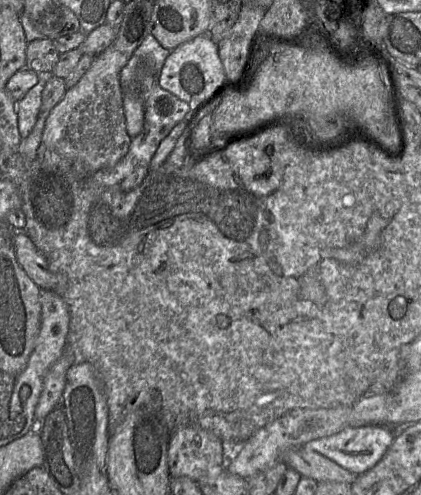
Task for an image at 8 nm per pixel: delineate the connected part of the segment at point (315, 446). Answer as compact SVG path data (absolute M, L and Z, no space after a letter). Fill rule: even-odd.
M366 425L346 428L339 433L313 439L302 445L305 449L316 451L355 475L373 468L384 456L396 436L394 426Z

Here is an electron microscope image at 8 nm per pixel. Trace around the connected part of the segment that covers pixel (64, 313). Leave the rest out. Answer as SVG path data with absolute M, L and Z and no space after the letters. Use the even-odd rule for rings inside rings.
M39 287L39 296L41 301L41 325L35 347L29 357L29 360L16 378L16 388L28 386L30 394L24 403L22 414L17 417L17 422L21 425L28 421L31 425L33 419L33 409L37 405L39 397L43 389L44 378L54 364L54 362L62 355L66 346L67 334L70 324L69 308L65 300L54 290L43 289Z

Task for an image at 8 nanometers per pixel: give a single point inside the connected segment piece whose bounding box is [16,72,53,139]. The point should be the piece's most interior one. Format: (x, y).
(28, 108)

